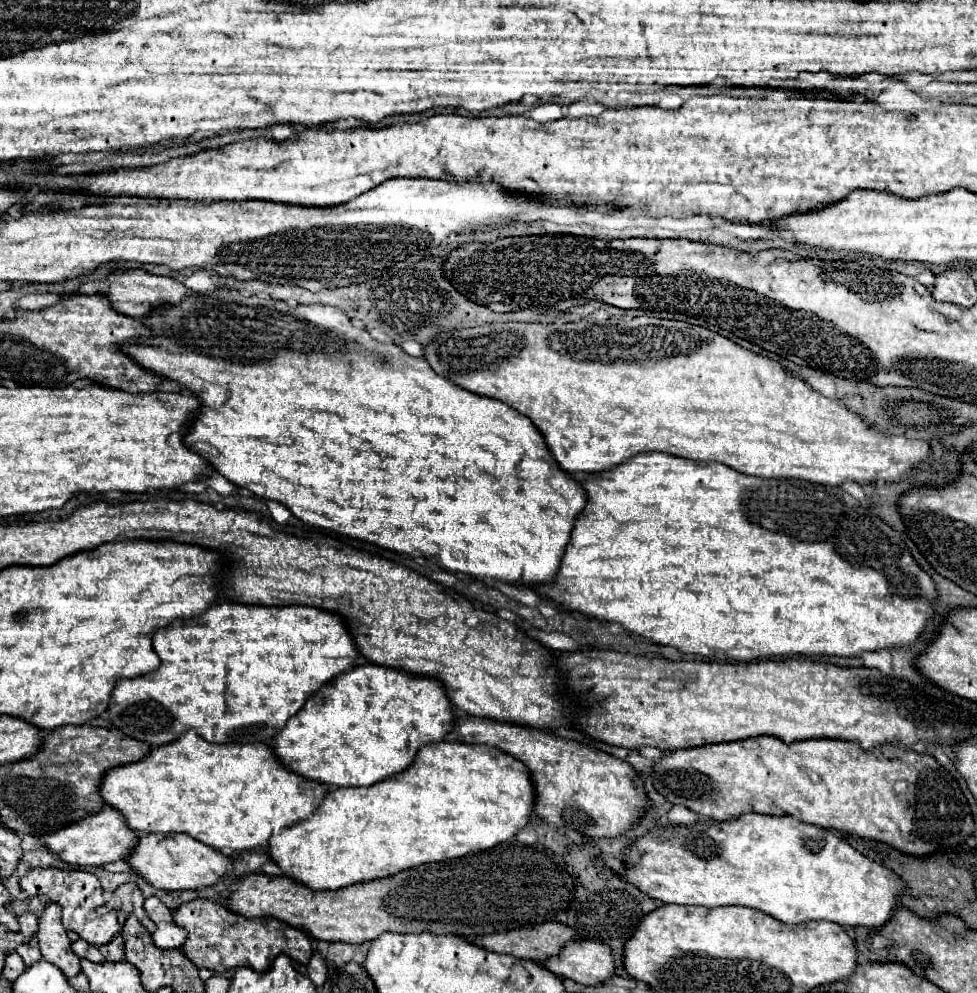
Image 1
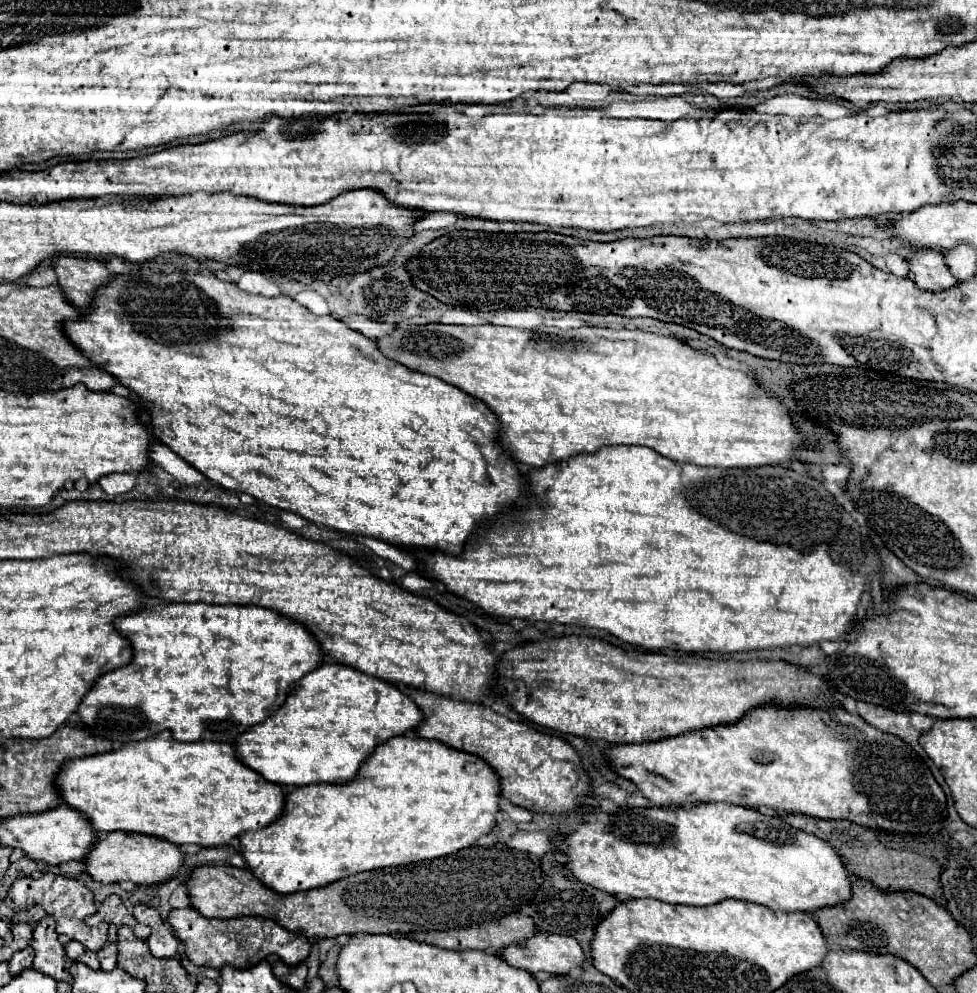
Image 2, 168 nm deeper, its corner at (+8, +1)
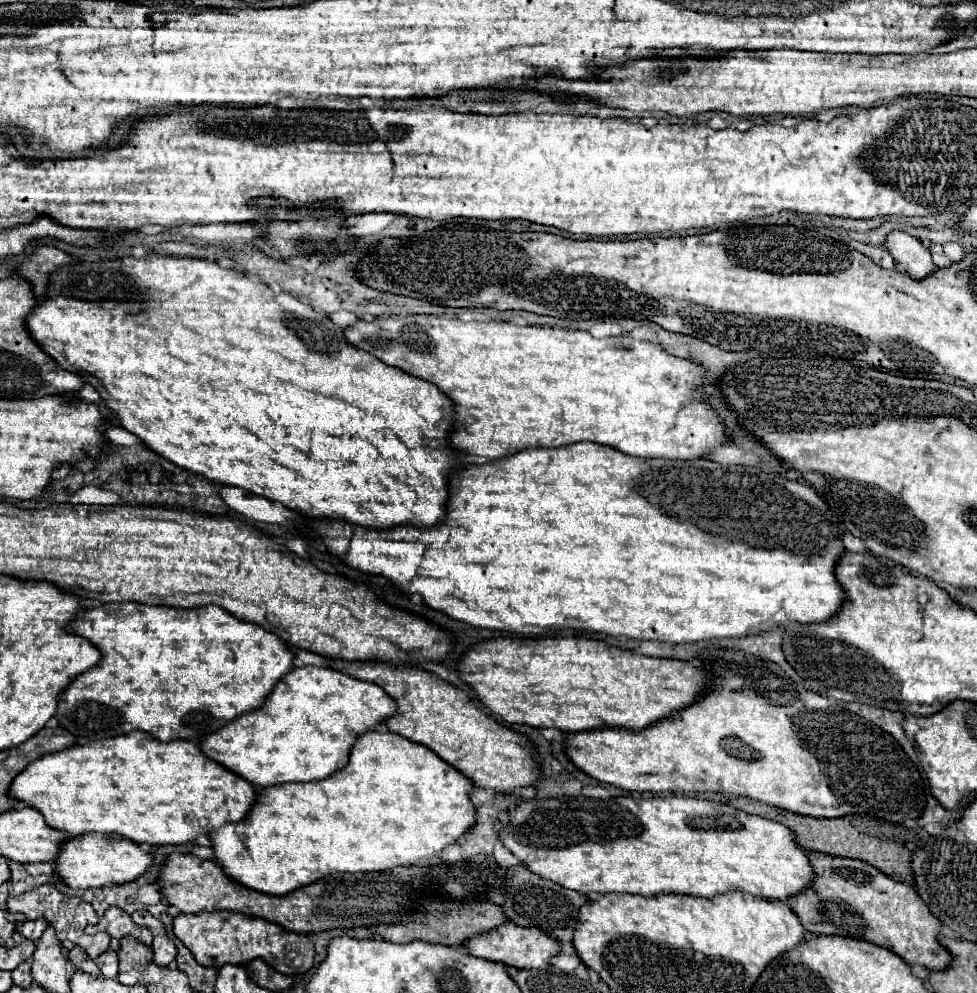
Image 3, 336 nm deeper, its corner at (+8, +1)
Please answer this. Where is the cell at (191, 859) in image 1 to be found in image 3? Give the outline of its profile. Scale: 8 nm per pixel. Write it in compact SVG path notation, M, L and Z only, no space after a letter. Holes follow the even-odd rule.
M79 835L71 837L55 859L59 877L73 889L105 887L109 883L129 883L139 879L153 865L153 855L139 843L117 835Z

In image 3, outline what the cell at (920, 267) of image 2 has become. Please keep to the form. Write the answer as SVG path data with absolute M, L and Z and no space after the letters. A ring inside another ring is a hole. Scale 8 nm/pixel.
M893 231L885 241L885 249L895 257L897 267L911 273L913 279L925 279L937 271L931 251L909 233Z

